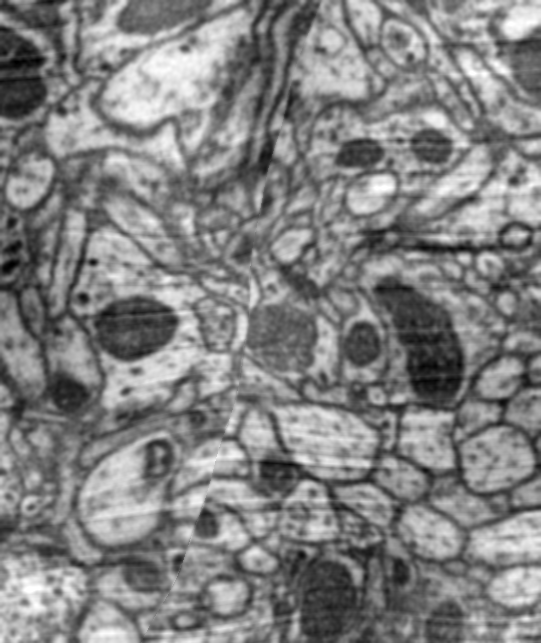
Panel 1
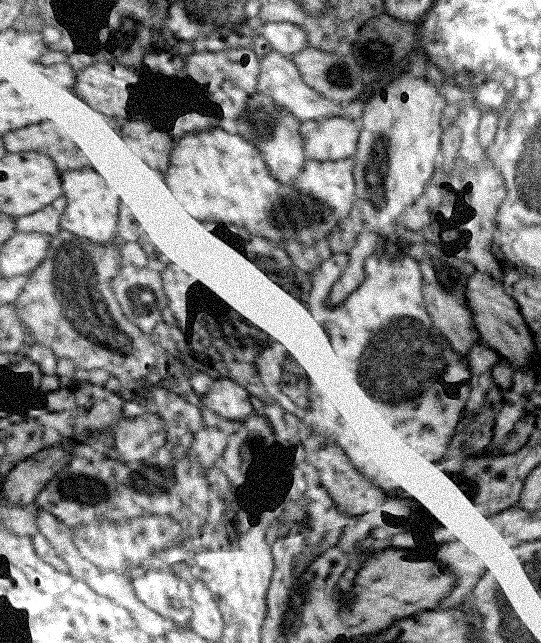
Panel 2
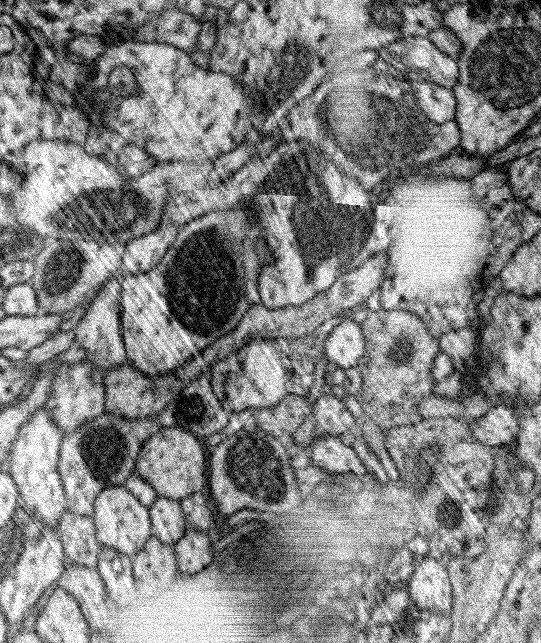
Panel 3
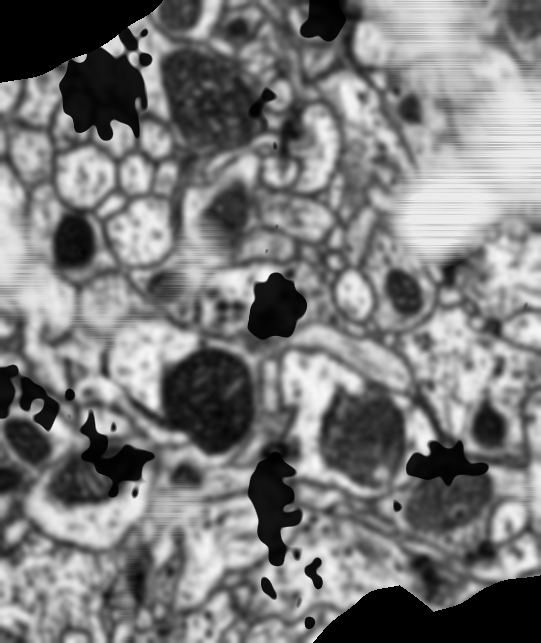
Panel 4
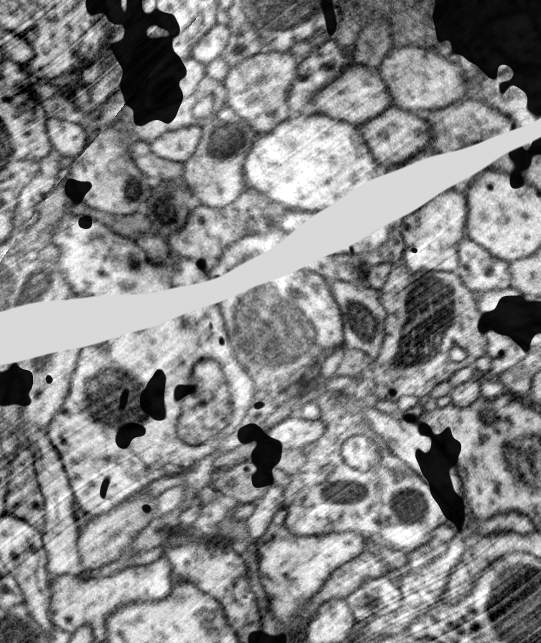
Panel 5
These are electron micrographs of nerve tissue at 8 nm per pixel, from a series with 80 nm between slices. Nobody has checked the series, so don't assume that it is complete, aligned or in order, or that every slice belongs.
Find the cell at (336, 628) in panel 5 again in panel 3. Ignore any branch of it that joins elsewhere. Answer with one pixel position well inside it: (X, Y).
(499, 426)

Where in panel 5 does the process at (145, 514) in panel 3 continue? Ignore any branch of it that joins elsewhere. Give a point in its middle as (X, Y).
(509, 222)

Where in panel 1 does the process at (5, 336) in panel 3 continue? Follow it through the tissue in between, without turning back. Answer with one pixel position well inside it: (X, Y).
(259, 512)

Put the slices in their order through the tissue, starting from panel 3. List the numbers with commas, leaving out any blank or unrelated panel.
3, 4, 2, 1, 5

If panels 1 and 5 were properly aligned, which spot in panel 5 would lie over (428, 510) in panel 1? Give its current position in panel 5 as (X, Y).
(413, 107)

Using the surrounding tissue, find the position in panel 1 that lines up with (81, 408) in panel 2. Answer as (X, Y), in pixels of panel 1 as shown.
(431, 228)

